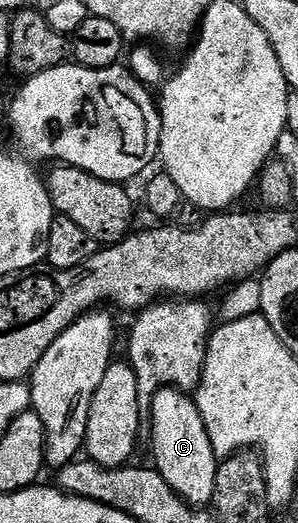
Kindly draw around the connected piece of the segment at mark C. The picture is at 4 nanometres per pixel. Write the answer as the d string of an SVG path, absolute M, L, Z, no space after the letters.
M162 389L151 398L149 410L151 416L151 453L155 456L154 468L173 487L173 491L188 505L207 507L215 499L215 480L219 470L220 458L215 456L213 443L209 443L209 431L205 431L205 423L201 419L201 411L195 405L194 396L181 389Z

